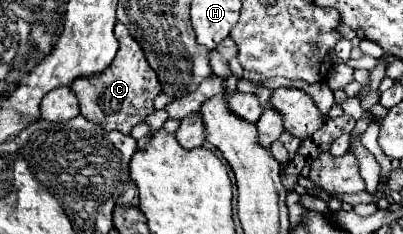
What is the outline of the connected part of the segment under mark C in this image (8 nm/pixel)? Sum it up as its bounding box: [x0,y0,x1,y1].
[72,23,162,133]

